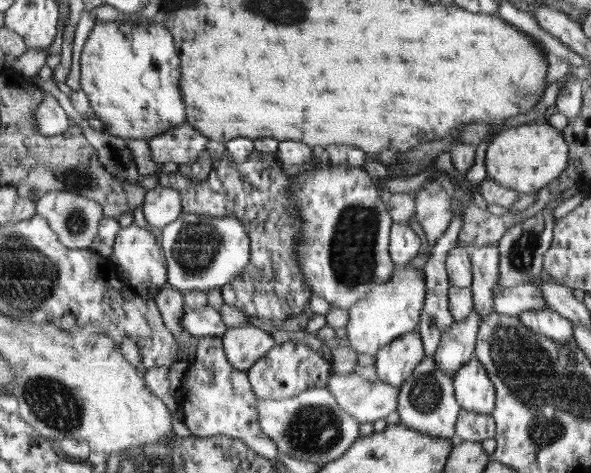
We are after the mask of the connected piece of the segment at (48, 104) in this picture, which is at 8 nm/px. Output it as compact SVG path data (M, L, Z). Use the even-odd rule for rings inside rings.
M43 92L42 101L34 111L34 119L38 120L39 133L47 137L65 134L70 128L67 110L47 92Z

